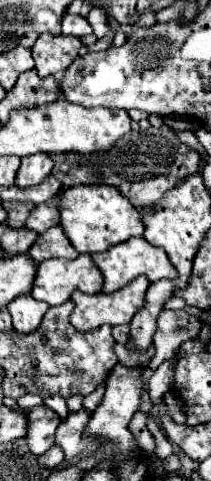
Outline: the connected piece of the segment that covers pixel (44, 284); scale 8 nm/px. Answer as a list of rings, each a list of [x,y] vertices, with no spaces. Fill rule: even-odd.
[[[79,255],[77,259],[49,259],[37,265],[35,283],[31,295],[37,301],[49,305],[65,303],[73,291],[99,293],[103,277],[95,267],[91,255]]]

